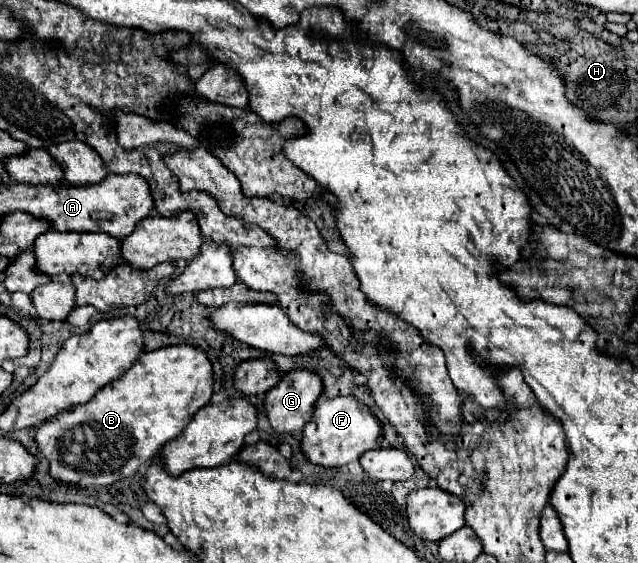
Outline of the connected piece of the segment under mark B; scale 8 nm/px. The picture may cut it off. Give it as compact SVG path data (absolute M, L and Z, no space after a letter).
M168 345L156 351L142 353L128 371L128 375L122 375L110 385L106 385L104 391L92 397L86 405L74 405L56 415L56 419L64 427L64 435L60 439L52 439L48 445L42 447L44 457L50 461L50 475L56 481L74 483L84 489L90 485L112 485L114 481L134 475L142 465L154 459L168 441L176 439L184 431L192 415L200 407L210 403L212 391L212 363L200 347Z

